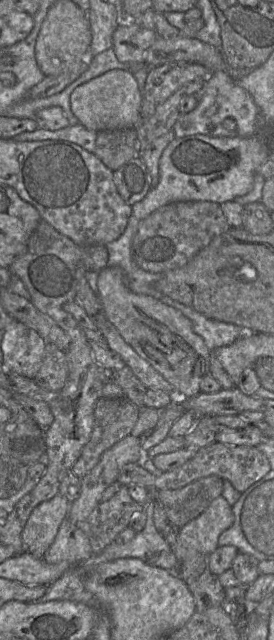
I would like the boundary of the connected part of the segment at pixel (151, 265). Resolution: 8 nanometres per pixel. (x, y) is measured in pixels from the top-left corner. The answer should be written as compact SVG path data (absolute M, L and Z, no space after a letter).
M182 201L165 205L139 223L132 243L136 264L152 273L164 273L186 265L215 237L230 229L220 204L210 201Z

